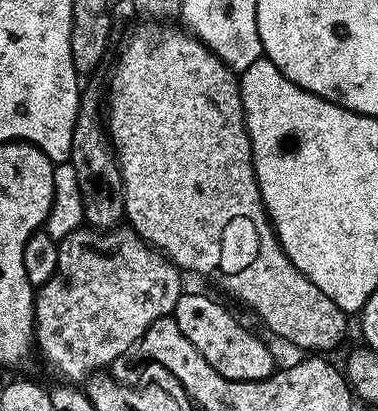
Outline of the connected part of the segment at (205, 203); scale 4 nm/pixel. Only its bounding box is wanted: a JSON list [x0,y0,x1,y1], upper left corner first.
[105,28,349,351]

